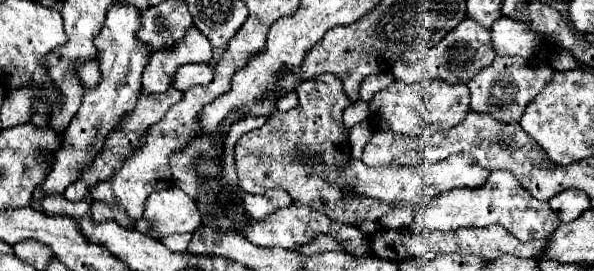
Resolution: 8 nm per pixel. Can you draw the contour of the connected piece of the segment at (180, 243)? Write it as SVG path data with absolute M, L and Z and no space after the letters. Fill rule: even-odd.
M182 233L182 235L168 235L164 239L160 239L168 249L172 251L178 251L178 253L184 253L188 249L188 243L192 239L192 233Z

